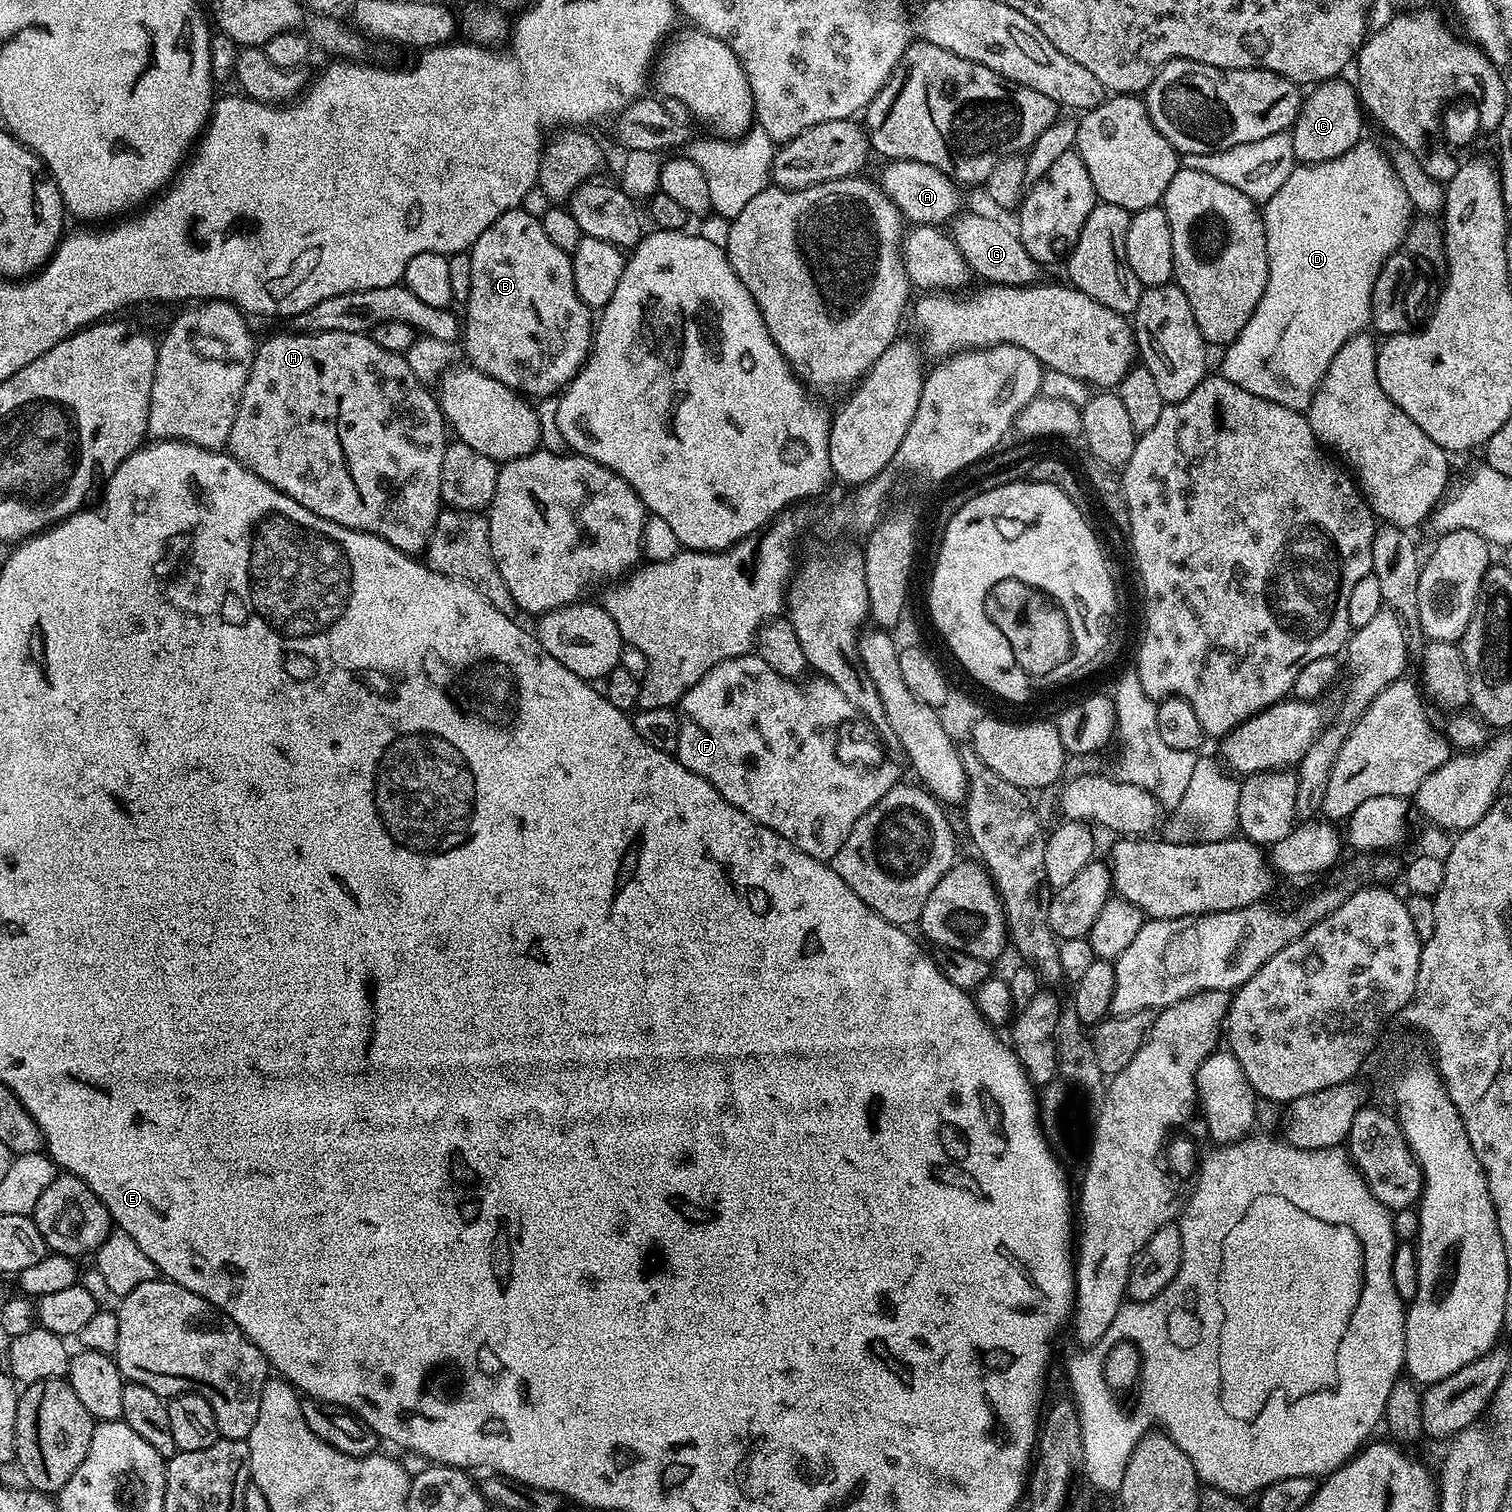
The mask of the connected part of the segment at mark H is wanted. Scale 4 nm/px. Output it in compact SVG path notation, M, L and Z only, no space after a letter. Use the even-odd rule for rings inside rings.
M287 330L288 332L280 332L277 336L272 336L269 340L259 341L258 347L255 349L252 357L252 369L248 375L246 386L240 395L238 402L238 414L234 414L234 426L230 426L230 438L228 439L226 448L231 456L238 462L242 462L242 466L249 468L254 474L258 474L258 478L262 478L262 482L270 482L270 486L274 486L274 490L278 490L282 494L286 494L290 498L294 498L294 502L298 502L298 506L306 506L306 510L310 510L314 514L318 514L327 520L333 520L338 526L346 526L350 530L358 530L359 532L369 532L378 538L382 538L386 542L390 542L390 546L394 546L398 550L409 554L420 554L428 547L428 539L434 529L436 529L436 519L440 517L442 511L442 501L440 499L440 483L442 482L442 454L446 447L446 439L444 440L444 428L446 432L446 421L444 413L440 411L440 402L435 395L432 396L427 392L425 385L414 374L414 370L410 368L405 357L398 352L391 352L382 346L378 346L378 342L372 340L371 335L363 332L298 332L295 330Z

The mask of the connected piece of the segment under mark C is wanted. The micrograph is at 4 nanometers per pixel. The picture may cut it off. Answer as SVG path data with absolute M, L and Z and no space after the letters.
M1344 78L1325 80L1315 85L1312 92L1303 97L1300 113L1296 115L1296 123L1290 129L1294 154L1300 164L1321 164L1327 160L1346 154L1346 150L1361 143L1364 132L1366 114L1360 103L1360 96L1355 87L1349 85Z

